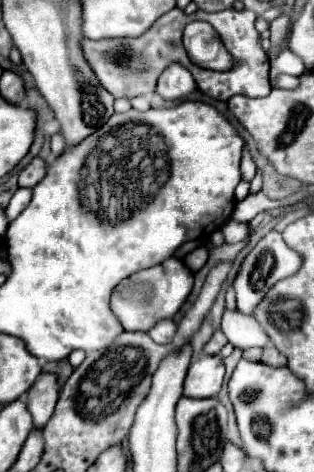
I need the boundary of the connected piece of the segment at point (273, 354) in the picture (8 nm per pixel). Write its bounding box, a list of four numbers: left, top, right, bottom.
[261,347,287,367]

